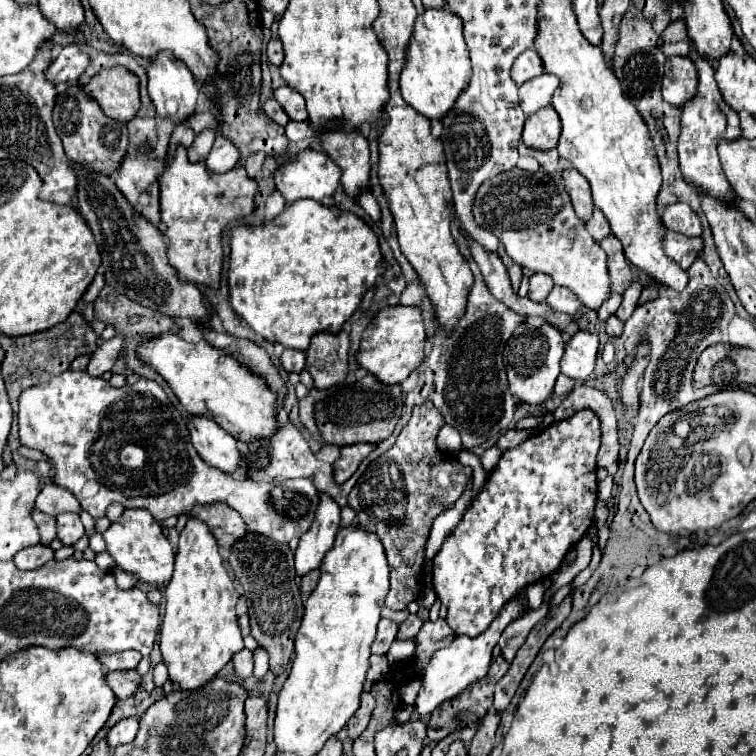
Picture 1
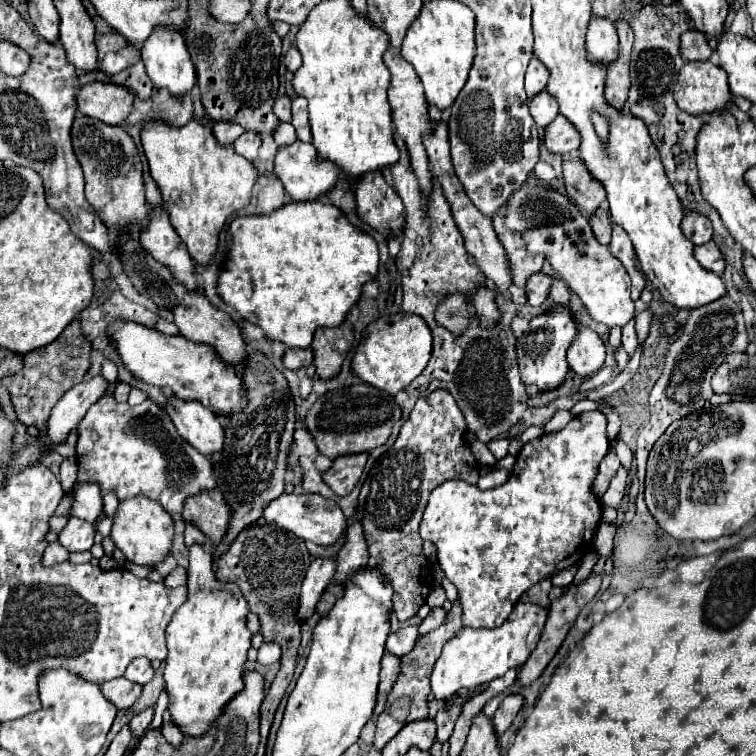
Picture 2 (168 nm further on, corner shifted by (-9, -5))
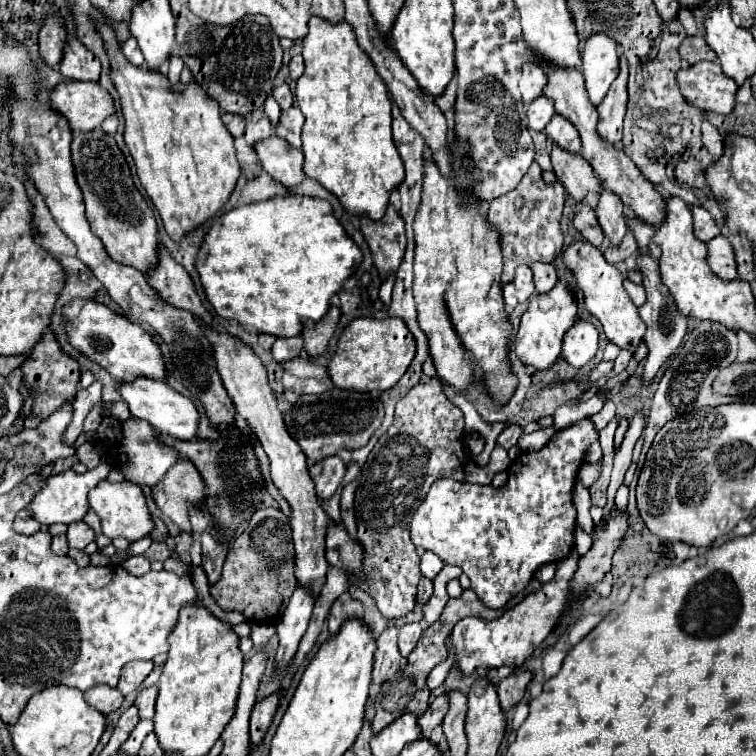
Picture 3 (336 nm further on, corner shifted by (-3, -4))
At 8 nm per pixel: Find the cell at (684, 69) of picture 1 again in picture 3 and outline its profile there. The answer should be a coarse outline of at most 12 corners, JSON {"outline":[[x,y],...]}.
{"outline":[[714,61],[678,73],[682,95],[698,109],[728,115],[736,81]]}

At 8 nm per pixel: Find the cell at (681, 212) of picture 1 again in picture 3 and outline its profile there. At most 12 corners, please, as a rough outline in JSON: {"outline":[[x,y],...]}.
{"outline":[[692,207],[694,233],[702,241],[720,235],[704,207]]}

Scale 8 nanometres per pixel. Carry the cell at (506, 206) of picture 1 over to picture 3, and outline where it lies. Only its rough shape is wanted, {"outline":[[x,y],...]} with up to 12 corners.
{"outline":[[586,241],[564,251],[586,309],[634,355],[646,325],[620,271]]}

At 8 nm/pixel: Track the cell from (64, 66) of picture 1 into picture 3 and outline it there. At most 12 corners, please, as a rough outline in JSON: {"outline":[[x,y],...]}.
{"outline":[[134,37],[124,43],[124,55],[134,65],[142,65],[144,57]]}

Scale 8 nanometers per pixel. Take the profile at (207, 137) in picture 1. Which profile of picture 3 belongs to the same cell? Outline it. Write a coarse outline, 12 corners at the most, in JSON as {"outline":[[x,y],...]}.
{"outline":[[232,113],[222,115],[222,123],[232,137],[242,137],[246,119]]}

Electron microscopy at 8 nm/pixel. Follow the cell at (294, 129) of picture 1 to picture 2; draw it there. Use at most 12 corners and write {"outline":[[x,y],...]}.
{"outline":[[280,124],[274,140],[280,146],[298,140],[292,124]]}

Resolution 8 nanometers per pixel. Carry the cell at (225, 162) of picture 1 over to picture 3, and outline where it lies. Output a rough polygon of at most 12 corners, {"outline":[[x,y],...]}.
{"outline":[[264,109],[246,117],[246,141],[270,137],[272,123]]}

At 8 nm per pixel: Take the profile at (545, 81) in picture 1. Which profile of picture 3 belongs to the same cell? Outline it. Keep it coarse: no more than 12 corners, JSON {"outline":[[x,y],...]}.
{"outline":[[540,95],[528,107],[528,127],[544,131],[554,103]]}

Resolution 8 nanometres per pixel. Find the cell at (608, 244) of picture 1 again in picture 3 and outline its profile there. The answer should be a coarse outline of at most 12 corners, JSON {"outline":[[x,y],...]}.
{"outline":[[602,191],[598,223],[610,243],[626,233],[624,203]]}

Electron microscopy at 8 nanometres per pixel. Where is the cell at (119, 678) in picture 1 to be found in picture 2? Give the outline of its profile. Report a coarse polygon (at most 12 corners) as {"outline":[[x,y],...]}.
{"outline":[[126,678],[108,680],[102,694],[118,708],[130,708],[142,686]]}

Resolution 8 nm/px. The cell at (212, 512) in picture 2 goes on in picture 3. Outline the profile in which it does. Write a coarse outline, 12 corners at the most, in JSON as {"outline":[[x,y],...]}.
{"outline":[[180,457],[154,485],[158,509],[190,533],[188,505],[204,479]]}

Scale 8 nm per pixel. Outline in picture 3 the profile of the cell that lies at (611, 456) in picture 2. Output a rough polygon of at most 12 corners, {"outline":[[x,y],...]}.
{"outline":[[586,463],[578,477],[590,487],[600,475],[600,463]]}

